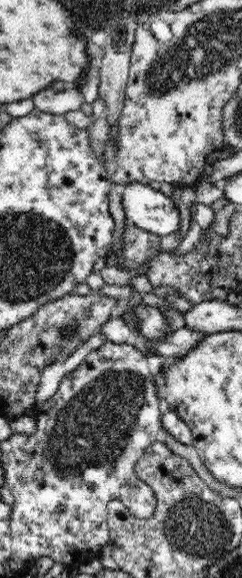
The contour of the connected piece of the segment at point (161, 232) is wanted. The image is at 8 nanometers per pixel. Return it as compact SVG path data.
M128 183L121 195L126 218L139 229L163 237L182 227L183 217L174 199L149 184Z

